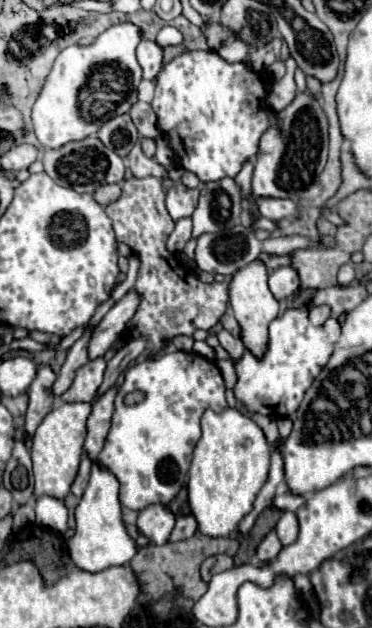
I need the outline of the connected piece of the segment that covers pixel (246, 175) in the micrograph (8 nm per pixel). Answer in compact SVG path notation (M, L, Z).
M248 160L244 166L242 166L242 170L240 170L240 174L238 174L238 186L242 188L242 192L244 192L244 196L250 200L250 206L256 210L256 204L254 204L254 198L252 198L252 192L250 192L250 180L252 180L252 170L254 170L254 162L252 160Z

